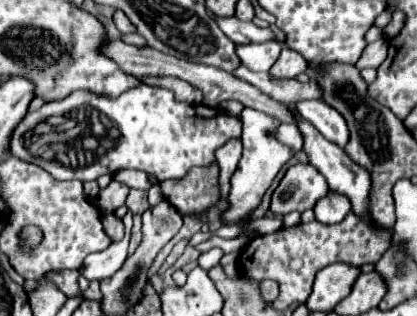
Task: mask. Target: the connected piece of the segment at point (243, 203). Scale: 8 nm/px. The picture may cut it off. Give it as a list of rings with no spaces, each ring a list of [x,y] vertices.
[[[244,108],[240,114],[242,122],[244,122],[244,132],[242,132],[242,158],[238,162],[238,168],[230,180],[232,190],[230,190],[230,208],[222,214],[222,220],[226,224],[238,222],[244,214],[250,214],[258,204],[260,198],[264,196],[264,192],[270,188],[272,180],[276,178],[276,174],[280,172],[280,168],[292,158],[292,148],[282,144],[276,138],[276,128],[280,126],[278,118],[270,116],[270,114],[262,114],[258,110],[250,110]]]

